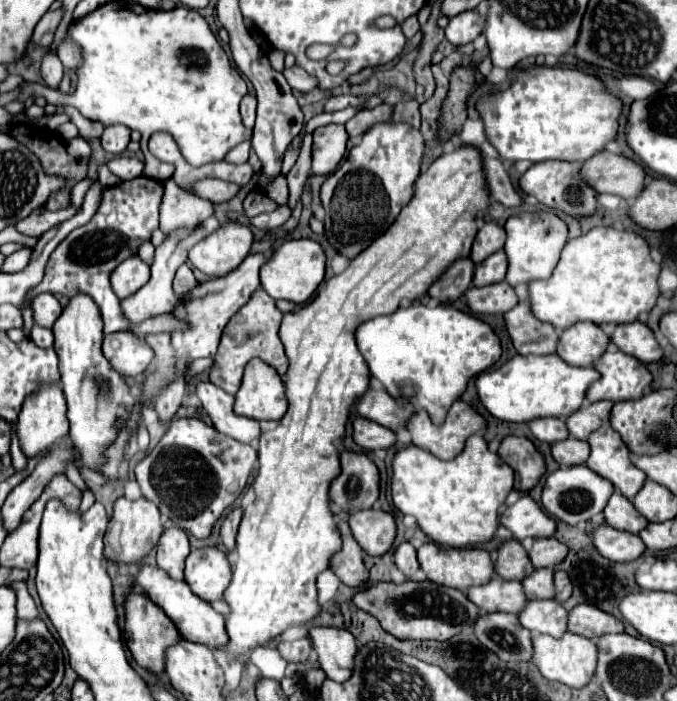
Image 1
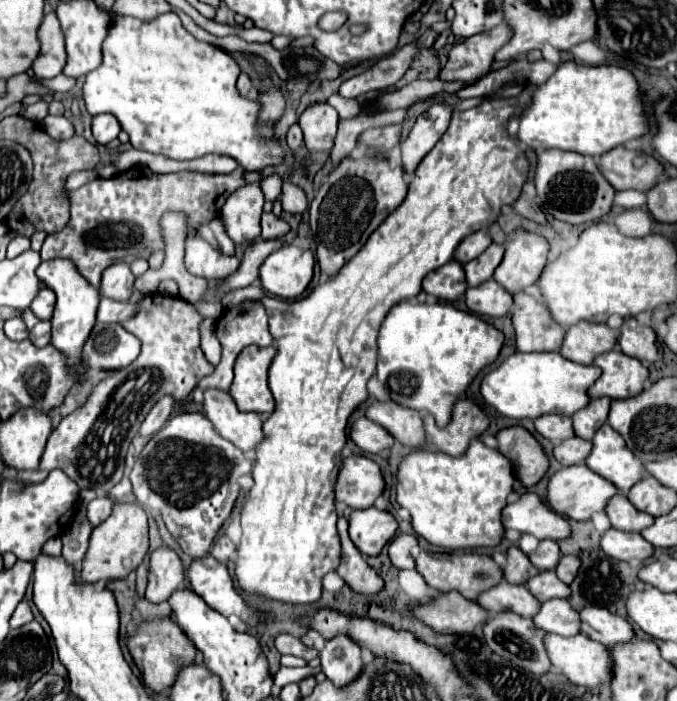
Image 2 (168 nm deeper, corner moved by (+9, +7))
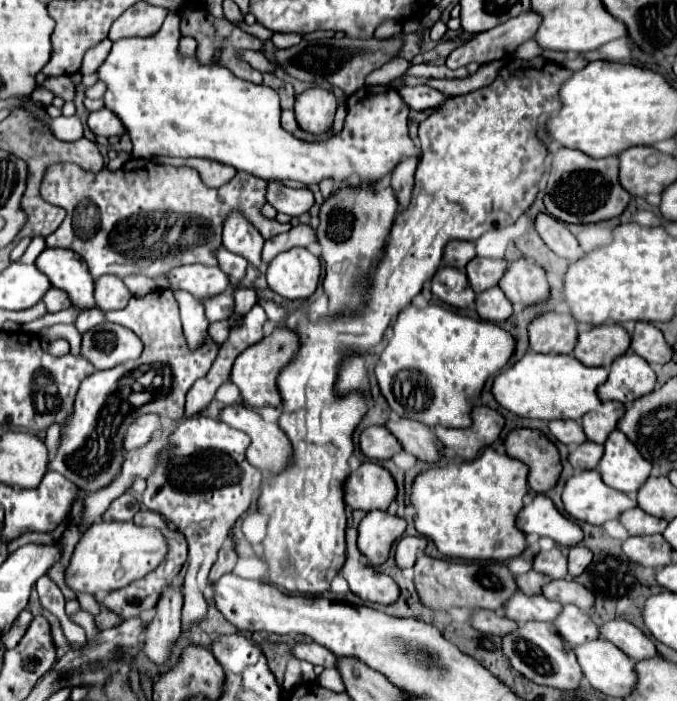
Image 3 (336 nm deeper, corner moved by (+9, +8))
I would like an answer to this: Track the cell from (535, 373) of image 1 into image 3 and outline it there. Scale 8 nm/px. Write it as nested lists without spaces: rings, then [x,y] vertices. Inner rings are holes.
[[[528,351],[512,367],[494,377],[492,395],[508,411],[530,419],[574,419],[580,421],[584,413],[600,407],[596,387],[608,379],[606,367],[586,367],[572,355],[534,353]]]

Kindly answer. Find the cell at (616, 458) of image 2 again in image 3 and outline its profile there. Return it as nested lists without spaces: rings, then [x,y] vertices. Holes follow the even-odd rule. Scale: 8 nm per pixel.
[[[614,429],[606,443],[604,443],[604,455],[598,463],[598,471],[602,475],[602,481],[618,489],[626,495],[636,493],[642,483],[648,479],[652,465],[644,461],[644,457],[636,451],[632,443],[628,443],[626,435]]]

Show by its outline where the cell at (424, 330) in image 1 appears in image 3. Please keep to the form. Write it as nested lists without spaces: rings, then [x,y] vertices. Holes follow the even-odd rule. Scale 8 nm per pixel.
[[[408,305],[396,317],[392,327],[392,339],[380,355],[380,365],[376,367],[376,379],[382,395],[386,397],[390,409],[400,417],[416,419],[428,427],[468,427],[470,419],[470,399],[476,399],[484,387],[484,381],[498,373],[514,353],[514,337],[490,321],[476,321],[440,305],[428,305],[418,309]]]

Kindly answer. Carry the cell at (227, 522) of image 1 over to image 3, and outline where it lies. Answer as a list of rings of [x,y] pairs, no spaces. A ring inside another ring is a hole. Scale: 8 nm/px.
[[[222,547],[222,549],[218,551],[218,559],[216,559],[216,563],[212,565],[210,579],[216,581],[220,575],[230,573],[230,571],[234,569],[234,565],[236,565],[236,551],[230,549],[230,547]]]

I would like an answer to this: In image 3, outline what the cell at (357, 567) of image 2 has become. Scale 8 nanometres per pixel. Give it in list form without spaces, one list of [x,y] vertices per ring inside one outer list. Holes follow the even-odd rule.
[[[346,529],[346,563],[342,567],[342,575],[348,581],[352,593],[356,593],[360,599],[370,603],[394,603],[400,595],[398,585],[384,573],[374,571],[372,567],[366,567],[358,559],[360,551],[356,547],[356,529]]]

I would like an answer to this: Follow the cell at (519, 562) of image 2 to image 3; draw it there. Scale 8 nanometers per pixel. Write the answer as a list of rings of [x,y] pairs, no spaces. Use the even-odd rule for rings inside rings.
[[[530,569],[524,575],[516,575],[516,585],[520,591],[524,591],[526,595],[536,595],[540,593],[540,587],[546,583],[546,577],[534,569]]]

